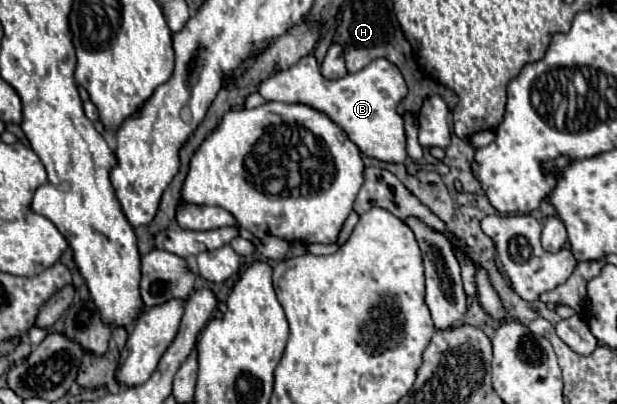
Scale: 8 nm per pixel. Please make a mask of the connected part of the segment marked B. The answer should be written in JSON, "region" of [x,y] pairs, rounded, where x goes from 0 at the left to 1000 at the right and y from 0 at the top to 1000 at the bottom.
{"region":[[[489,141],[480,161],[464,171],[464,181],[451,181],[425,200],[418,230],[434,250],[454,250],[467,260],[489,255],[525,280],[593,389],[606,389],[622,403],[652,403],[661,389],[652,290],[642,280],[642,265],[658,240],[661,220],[648,171],[626,146],[603,151],[580,181],[564,181],[554,196],[535,200],[522,191],[509,141]]]}

